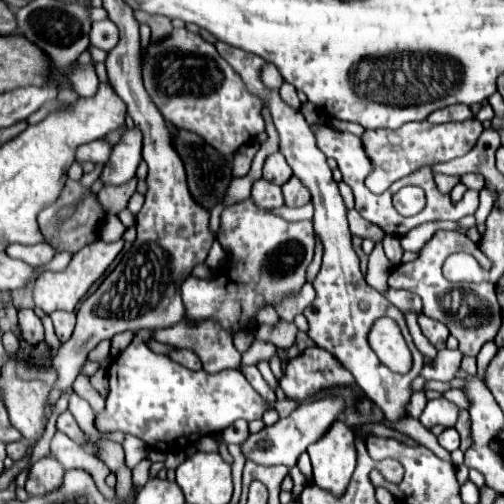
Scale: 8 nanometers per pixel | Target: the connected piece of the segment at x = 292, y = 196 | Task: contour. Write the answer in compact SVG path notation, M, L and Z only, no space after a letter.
M290 177L282 185L282 193L284 193L288 207L302 207L302 205L310 203L310 199L312 199L308 189L304 187L304 183L300 183L300 179L296 179L296 177Z

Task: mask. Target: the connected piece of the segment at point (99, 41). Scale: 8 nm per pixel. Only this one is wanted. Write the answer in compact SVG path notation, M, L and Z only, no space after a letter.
M102 19L102 21L92 23L90 45L110 51L116 47L116 43L118 43L118 27L110 19Z

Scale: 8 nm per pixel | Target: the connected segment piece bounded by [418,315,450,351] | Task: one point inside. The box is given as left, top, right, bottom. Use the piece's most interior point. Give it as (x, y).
(437, 333)

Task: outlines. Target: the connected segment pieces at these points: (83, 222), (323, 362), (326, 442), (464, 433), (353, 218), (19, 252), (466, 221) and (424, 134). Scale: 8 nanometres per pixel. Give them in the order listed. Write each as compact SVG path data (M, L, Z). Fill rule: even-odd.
M66 181L66 185L64 185L62 193L58 195L58 199L52 205L48 205L44 211L40 211L40 215L38 215L38 223L40 223L40 231L42 231L44 239L48 243L52 243L58 251L72 251L72 253L80 251L80 247L94 241L94 233L102 225L102 221L104 221L104 211L100 211L100 205L96 203L96 195L92 195L88 189L84 189L78 181ZM74 201L80 201L76 213L68 221L56 223L58 209L64 207L64 205L70 205Z
M310 347L288 361L288 375L284 373L280 387L286 397L302 401L310 399L320 389L352 383L352 373L348 373L334 355L320 347Z
M342 421L332 423L328 435L308 447L308 455L314 467L314 483L334 497L342 497L356 469L352 429Z
M460 409L458 413L458 421L456 421L456 431L460 433L460 449L466 451L468 449L468 411L466 409Z
M348 209L348 223L350 223L350 231L352 235L358 235L362 239L372 239L372 241L382 241L384 239L384 231L380 227L376 227L374 223L368 223L366 219L362 219L354 209Z
M42 241L36 245L12 245L12 247L8 247L6 253L12 259L20 259L32 267L42 267L52 261L52 257L56 255L56 249L52 245L48 245L46 241Z
M466 216L456 222L440 221L424 223L402 236L400 243L404 251L419 252L438 230L455 230L458 227L470 228L473 225L476 225L475 217L473 216Z
M468 119L462 123L442 123L442 125L428 125L426 121L420 123L404 123L396 131L388 129L370 129L364 131L362 143L368 159L372 161L372 173L366 177L366 187L372 193L384 193L394 181L410 175L426 165L446 163L456 157L466 155L474 149L478 137L482 133L482 123L478 119Z

